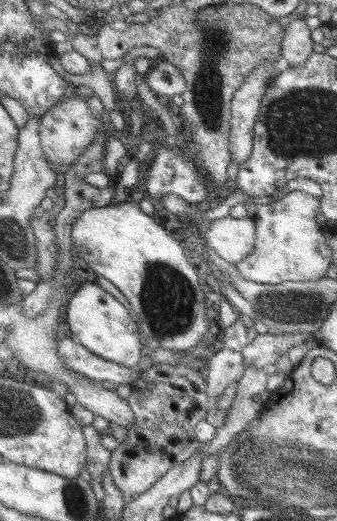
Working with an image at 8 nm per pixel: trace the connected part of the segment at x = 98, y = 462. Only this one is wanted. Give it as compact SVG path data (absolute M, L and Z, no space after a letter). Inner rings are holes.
M92 425L84 426L84 433L89 445L89 463L86 464L85 469L90 473L89 482L93 486L92 491L95 499L101 503L105 498L103 487L101 487L102 477L110 472L108 469L112 453L100 444L102 434Z

